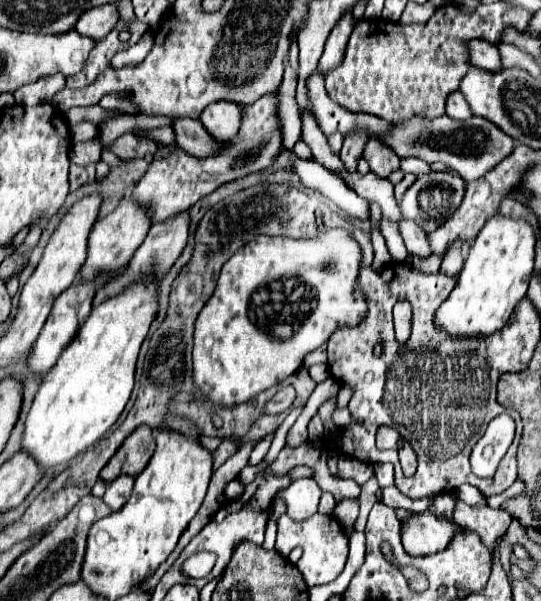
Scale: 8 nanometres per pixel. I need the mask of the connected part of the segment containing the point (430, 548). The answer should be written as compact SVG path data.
M425 511L401 521L401 541L411 555L433 555L439 553L439 549L445 549L457 533L455 529L459 529L455 523Z

